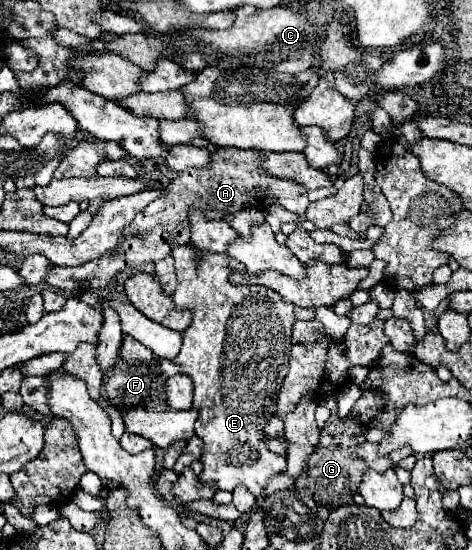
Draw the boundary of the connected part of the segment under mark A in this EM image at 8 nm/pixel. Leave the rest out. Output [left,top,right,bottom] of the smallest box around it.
[45,147,309,291]

